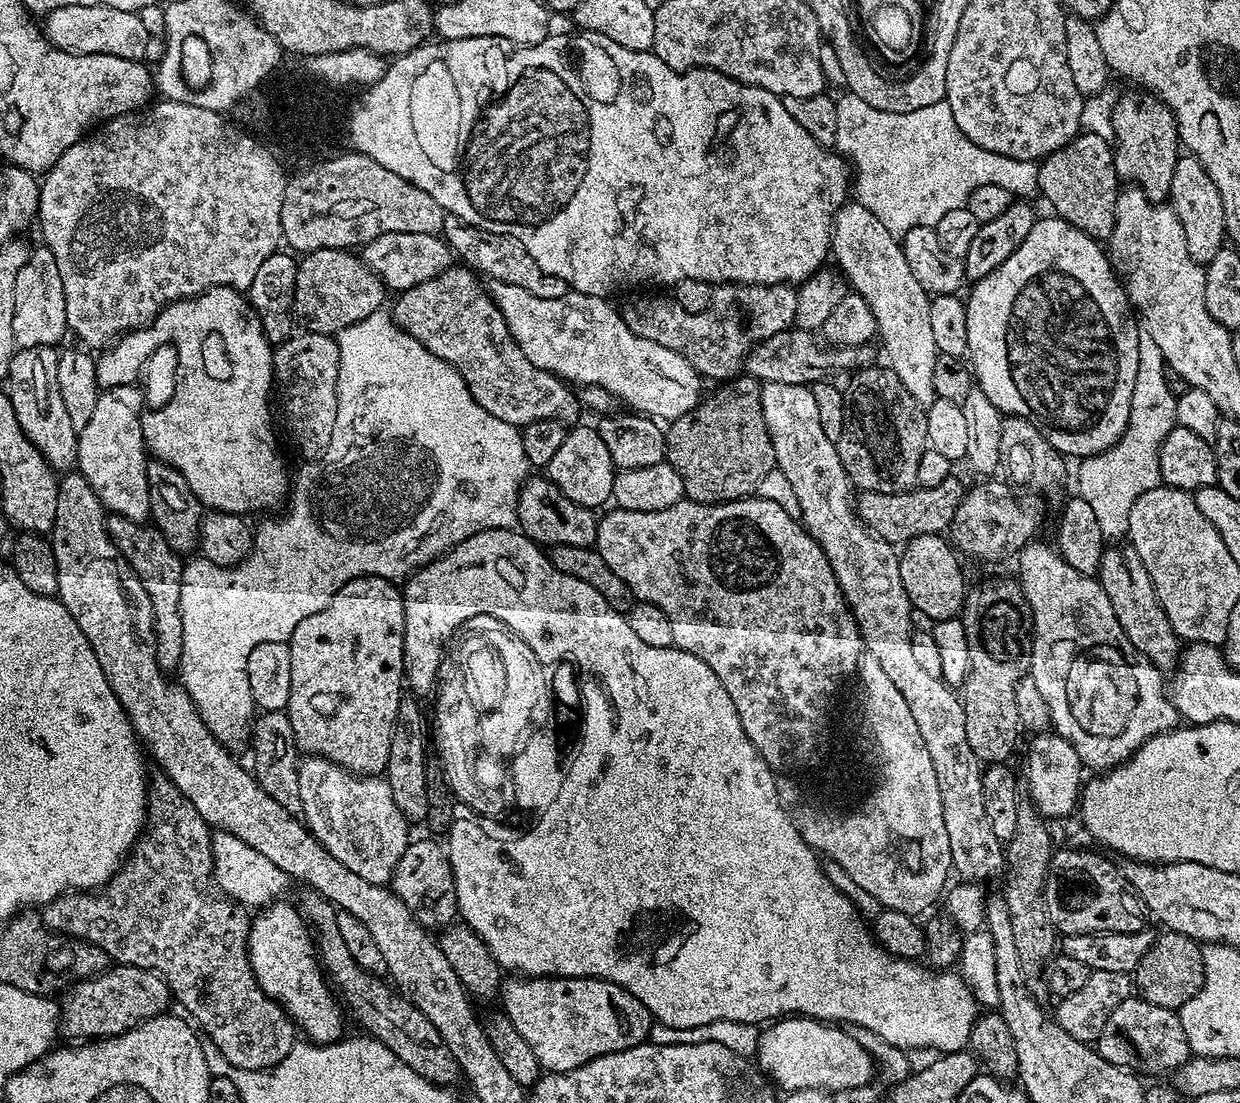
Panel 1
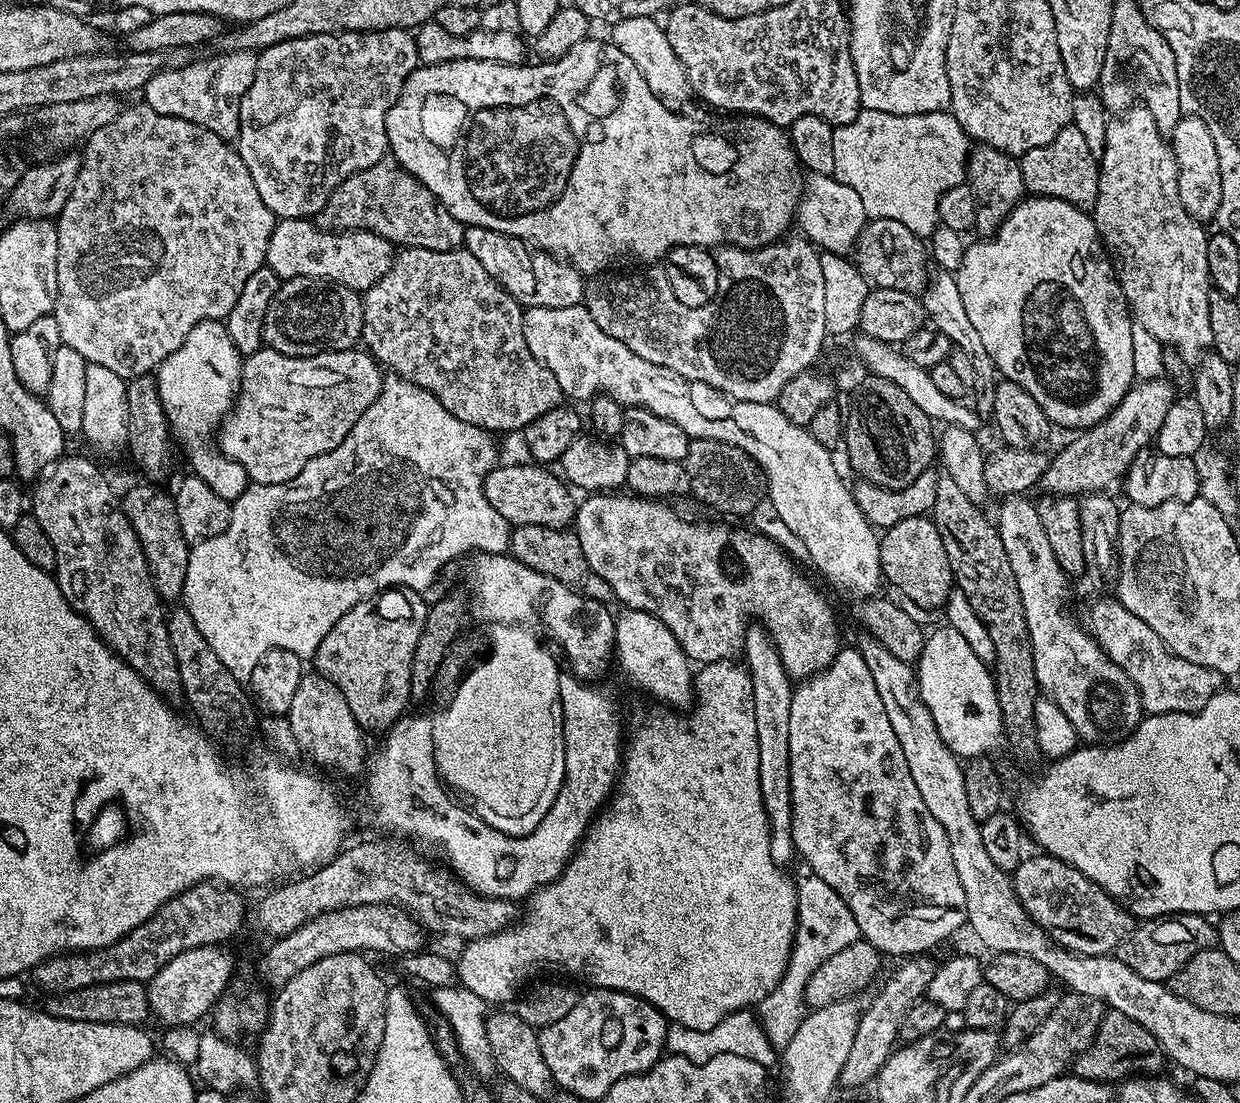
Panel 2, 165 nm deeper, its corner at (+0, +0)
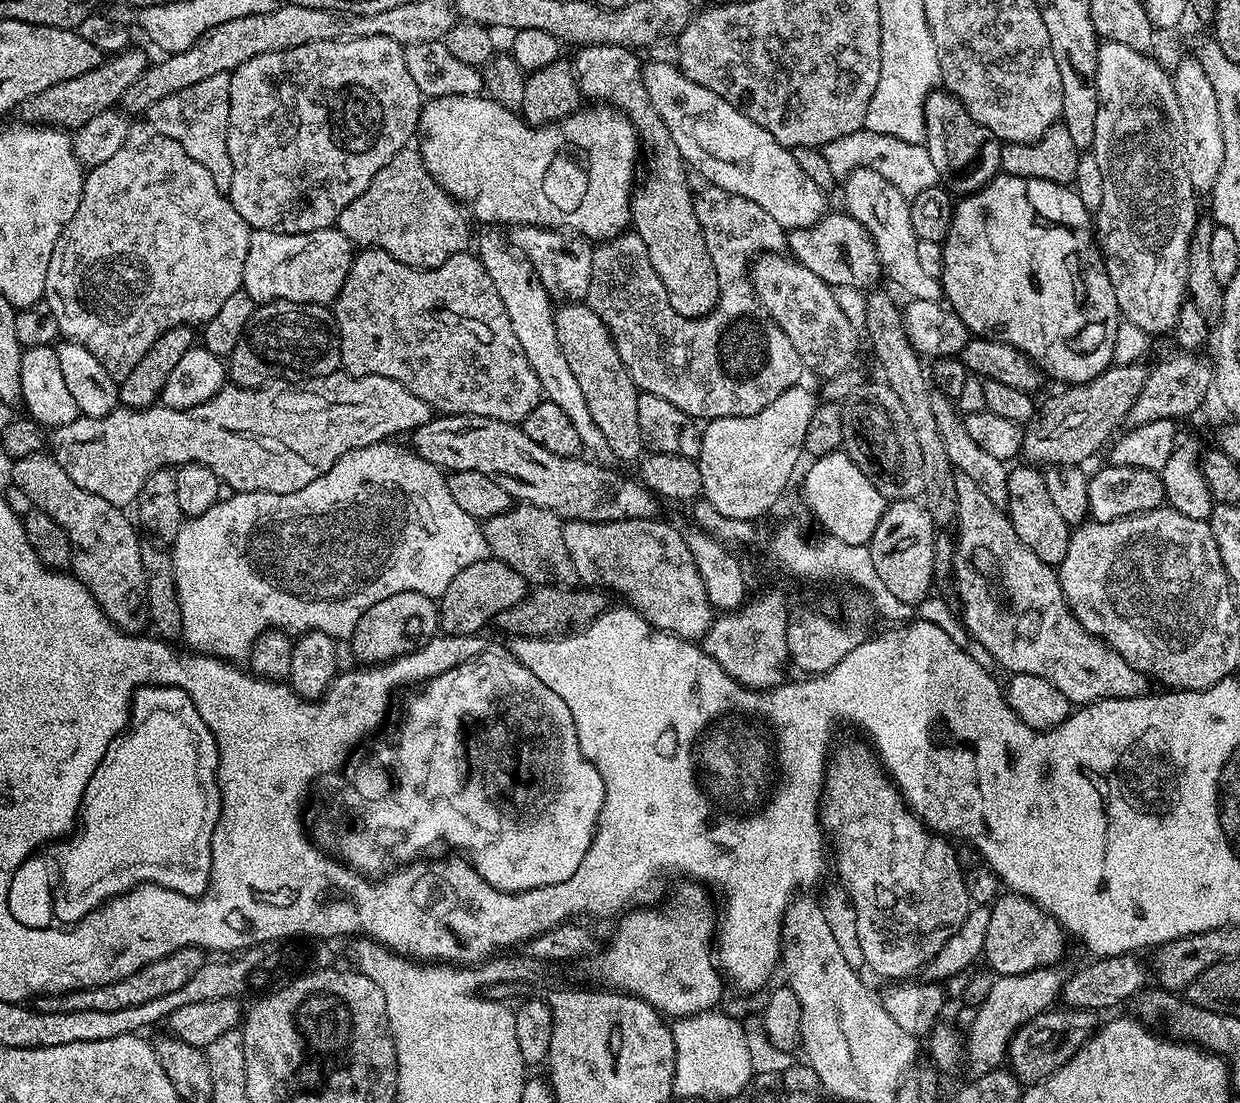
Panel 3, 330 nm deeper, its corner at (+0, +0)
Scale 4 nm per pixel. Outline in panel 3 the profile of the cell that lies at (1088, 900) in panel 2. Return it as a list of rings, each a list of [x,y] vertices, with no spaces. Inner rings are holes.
[[[1000,894],[987,909],[988,921],[984,924],[984,960],[993,968],[996,976],[1017,976],[1032,972],[1036,968],[1059,965],[1064,952],[1066,933],[1057,920],[1042,911],[1034,901],[1015,894]]]

